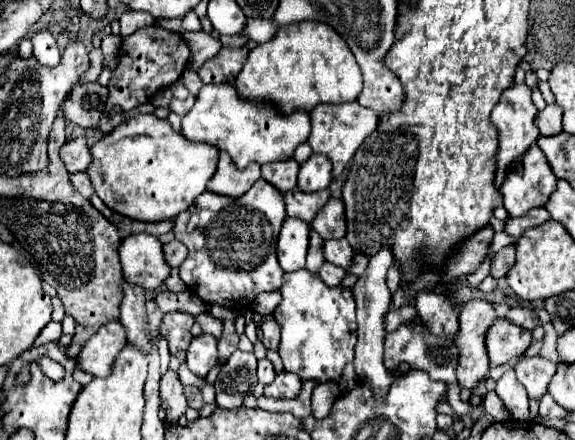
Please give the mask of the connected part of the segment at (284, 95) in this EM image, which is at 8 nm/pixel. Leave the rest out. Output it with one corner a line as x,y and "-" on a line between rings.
315,20
289,24
289,28
279,26
269,42
257,44
249,52
243,70
235,78
235,88
243,98
269,100
283,114
291,114
297,108
309,112
321,102
353,102
357,100
361,86
361,70
357,68
357,60
353,60
353,52
349,52
345,40
341,40
329,24

